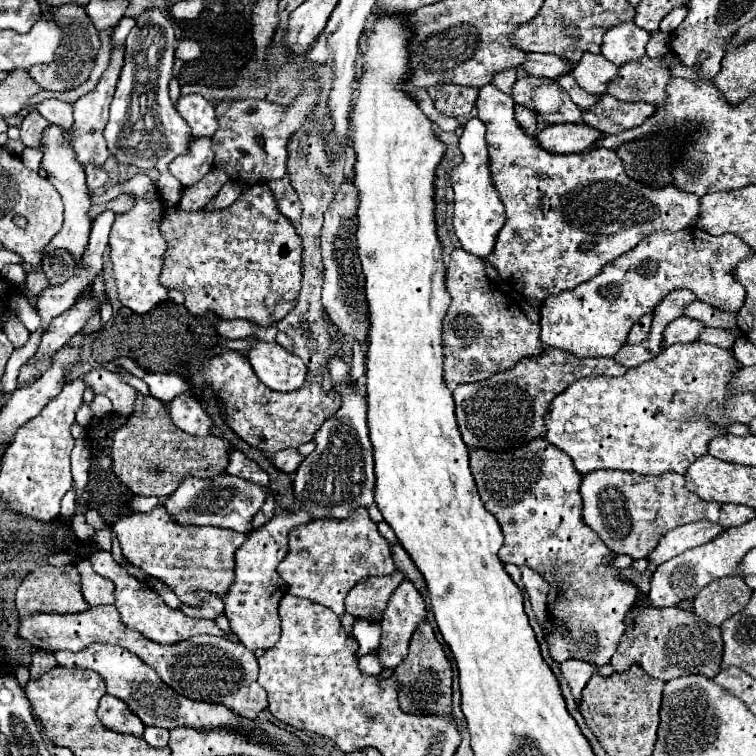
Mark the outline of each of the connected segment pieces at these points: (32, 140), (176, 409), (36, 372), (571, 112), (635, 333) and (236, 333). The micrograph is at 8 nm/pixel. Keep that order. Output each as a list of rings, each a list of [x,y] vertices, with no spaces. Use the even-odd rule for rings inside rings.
[[[32,109],[20,123],[20,141],[28,147],[36,147],[40,143],[40,133],[44,131],[46,125],[48,121],[38,111]]]
[[[190,391],[174,397],[170,403],[166,403],[166,407],[172,423],[186,433],[204,437],[214,427],[214,421],[210,419],[210,415],[202,409],[200,401]]]
[[[26,363],[22,369],[20,369],[20,375],[18,375],[18,383],[32,383],[36,377],[40,377],[40,369],[34,365],[34,363]]]
[[[562,91],[562,105],[560,105],[560,111],[554,113],[554,115],[548,115],[546,117],[548,123],[580,123],[582,121],[582,109],[578,105],[572,103],[572,99],[568,97],[566,91]]]
[[[642,315],[634,325],[632,325],[632,331],[628,335],[628,343],[642,343],[644,339],[648,339],[648,333],[650,333],[650,321],[652,321],[652,315]]]
[[[246,319],[218,321],[218,323],[216,323],[218,335],[222,335],[222,337],[226,337],[226,339],[246,339],[246,337],[250,337],[256,329],[258,329],[258,325],[254,325],[254,323],[246,321]]]

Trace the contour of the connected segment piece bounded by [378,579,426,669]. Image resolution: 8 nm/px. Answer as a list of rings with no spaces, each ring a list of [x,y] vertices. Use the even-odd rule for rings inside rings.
[[[404,579],[400,587],[390,595],[390,601],[382,615],[382,639],[380,661],[386,669],[394,669],[408,653],[408,643],[420,621],[426,619],[426,605],[418,589]]]

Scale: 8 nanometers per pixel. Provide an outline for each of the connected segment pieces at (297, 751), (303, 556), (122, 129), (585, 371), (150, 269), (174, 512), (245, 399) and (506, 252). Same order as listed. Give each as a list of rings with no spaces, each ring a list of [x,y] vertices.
[[[90,645],[78,653],[72,651],[56,651],[54,653],[58,665],[62,667],[80,667],[80,669],[92,669],[96,673],[100,673],[106,681],[108,693],[122,699],[130,711],[134,711],[144,725],[156,725],[156,727],[164,727],[164,729],[174,729],[178,725],[190,725],[190,727],[200,727],[200,729],[212,729],[212,727],[238,727],[246,731],[252,729],[260,729],[264,735],[268,735],[268,739],[274,745],[280,745],[282,751],[286,753],[294,753],[294,755],[312,755],[312,751],[294,735],[290,735],[288,731],[272,725],[272,723],[260,723],[260,721],[250,721],[244,719],[240,715],[232,715],[230,709],[222,707],[222,705],[212,705],[212,703],[204,703],[204,701],[192,701],[184,695],[178,695],[174,689],[170,689],[158,675],[156,671],[152,671],[152,667],[148,667],[140,657],[136,657],[134,653],[130,653],[128,649],[116,647],[116,645]]]
[[[362,507],[352,511],[352,515],[348,515],[348,519],[318,519],[318,521],[314,519],[312,523],[292,529],[288,536],[288,546],[287,555],[278,565],[278,575],[288,585],[288,593],[316,601],[316,603],[332,609],[336,615],[344,613],[344,597],[356,583],[360,583],[366,577],[392,575],[396,571],[388,541],[378,533],[376,523],[372,523],[370,515]]]
[[[158,9],[144,13],[126,39],[124,69],[116,87],[114,101],[110,105],[110,121],[104,129],[108,151],[118,163],[136,165],[142,171],[160,171],[160,181],[156,185],[162,197],[166,195],[164,175],[168,171],[168,163],[172,163],[172,159],[176,159],[178,155],[188,153],[188,143],[192,141],[188,123],[180,117],[180,113],[168,97],[168,81],[172,79],[174,51],[174,29],[164,17],[164,13]]]
[[[548,349],[536,359],[522,359],[514,369],[504,373],[496,373],[486,381],[458,385],[452,393],[456,403],[456,419],[462,439],[468,447],[482,449],[510,449],[528,443],[530,439],[544,437],[544,415],[552,403],[552,399],[562,393],[568,385],[578,381],[580,377],[590,375],[624,375],[626,367],[616,363],[612,357],[596,357],[596,359],[580,359],[568,351]]]
[[[142,197],[134,199],[134,207],[126,213],[116,215],[112,231],[110,231],[110,249],[112,249],[112,263],[114,263],[114,279],[116,279],[116,287],[118,287],[118,299],[122,301],[122,305],[130,307],[134,313],[150,313],[158,303],[166,301],[166,289],[160,285],[160,271],[162,271],[162,263],[164,263],[164,247],[162,247],[162,235],[160,235],[160,219],[162,213],[154,215],[154,207],[152,203],[148,203]]]
[[[220,473],[210,479],[200,477],[186,477],[180,487],[164,499],[164,509],[172,517],[172,521],[178,521],[182,525],[214,525],[222,529],[232,529],[238,533],[250,533],[252,531],[252,519],[256,511],[262,507],[266,499],[266,491],[256,485],[248,483],[240,477],[232,477],[228,473]]]
[[[226,351],[208,359],[208,363],[202,363],[200,373],[191,377],[190,384],[200,389],[212,389],[214,395],[220,397],[226,425],[248,445],[266,455],[274,455],[290,447],[298,449],[300,445],[312,441],[314,433],[320,429],[320,423],[324,423],[324,419],[334,415],[336,407],[340,407],[336,387],[324,389],[322,385],[305,381],[300,389],[293,392],[278,393],[268,389],[260,383],[248,359],[238,351]]]
[[[484,85],[476,99],[478,119],[486,125],[486,141],[490,153],[490,171],[494,187],[506,207],[506,223],[498,233],[494,251],[488,263],[500,273],[502,283],[524,297],[544,301],[564,289],[592,279],[608,261],[636,247],[642,239],[658,231],[680,231],[694,221],[700,207],[700,197],[674,187],[646,187],[630,179],[620,157],[610,149],[592,149],[588,153],[554,155],[540,147],[536,137],[530,137],[514,119],[514,101],[494,85]]]

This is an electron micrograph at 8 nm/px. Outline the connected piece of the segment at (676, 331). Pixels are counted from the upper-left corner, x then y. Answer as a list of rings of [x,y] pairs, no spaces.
[[[678,317],[668,327],[664,329],[664,345],[674,345],[674,343],[692,343],[698,339],[700,331],[704,329],[702,323],[696,323],[696,319],[688,317]]]

